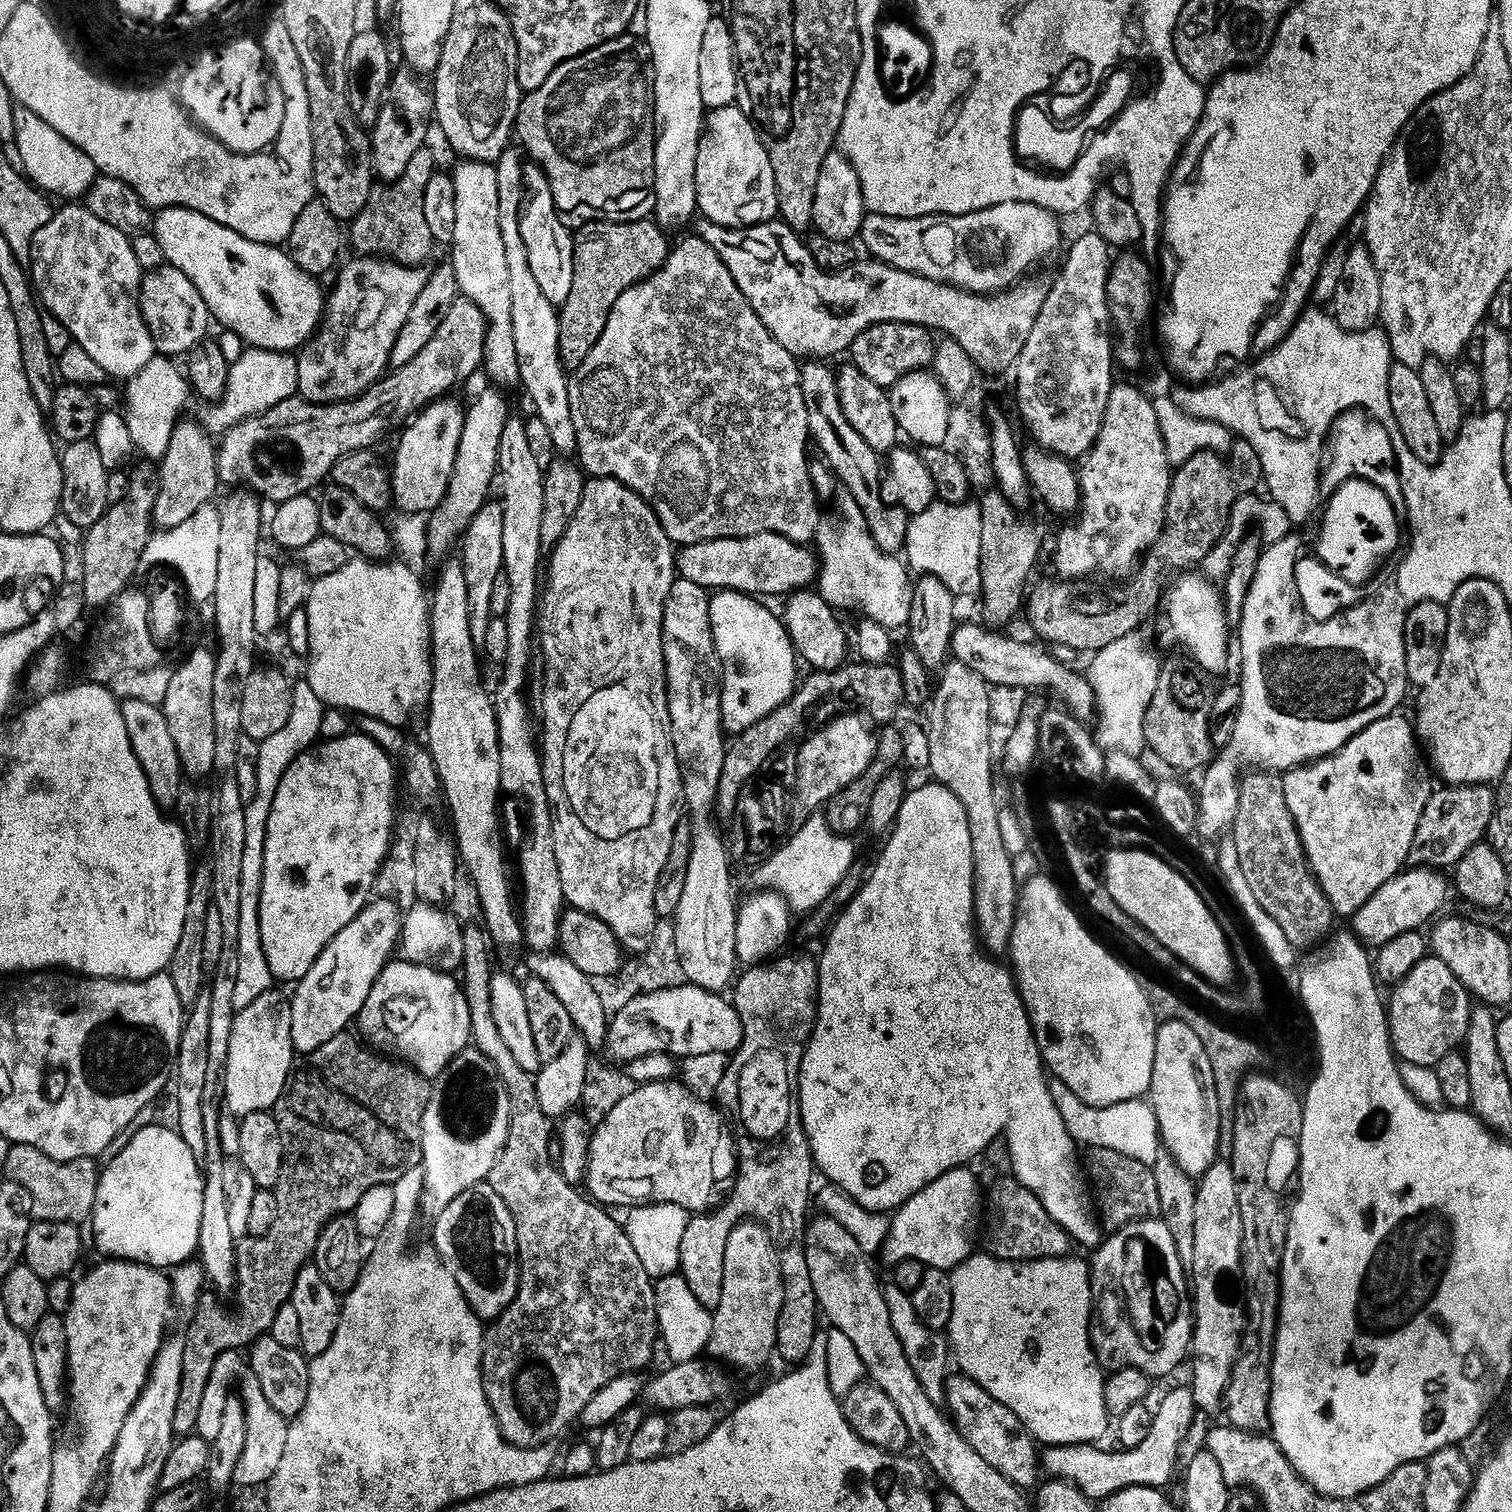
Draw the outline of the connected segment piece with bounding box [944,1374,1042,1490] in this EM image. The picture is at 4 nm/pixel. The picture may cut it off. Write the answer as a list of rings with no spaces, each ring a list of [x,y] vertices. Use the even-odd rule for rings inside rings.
[[[952,1374],[944,1383],[944,1404],[947,1415],[962,1438],[966,1438],[966,1442],[970,1442],[974,1451],[984,1461],[990,1462],[998,1474],[1002,1474],[1021,1490],[1037,1487],[1041,1479],[1039,1476],[1042,1476],[1042,1460],[1038,1455],[1037,1441],[1024,1429],[1020,1419],[1009,1408],[1002,1406],[1002,1402],[998,1402],[998,1398],[982,1390],[982,1386],[978,1386],[978,1382],[969,1376]]]

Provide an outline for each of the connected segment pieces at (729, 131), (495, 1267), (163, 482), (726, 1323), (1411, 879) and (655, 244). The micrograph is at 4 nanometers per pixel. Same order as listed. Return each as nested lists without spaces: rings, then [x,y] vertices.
[[[743,107],[714,108],[707,113],[704,135],[698,146],[696,167],[696,207],[703,219],[723,228],[753,228],[759,224],[773,223],[780,215],[778,190],[774,182],[774,166],[770,166],[770,154],[760,140],[756,125]]]
[[[477,1186],[468,1192],[458,1194],[454,1202],[439,1209],[440,1217],[436,1220],[436,1229],[432,1232],[432,1240],[436,1243],[436,1252],[448,1273],[458,1282],[462,1294],[468,1299],[468,1307],[476,1313],[481,1321],[495,1321],[504,1313],[508,1301],[516,1294],[520,1280],[520,1261],[516,1254],[516,1230],[512,1227],[512,1217],[508,1208],[498,1198],[498,1194],[487,1186]]]
[[[187,420],[176,425],[170,446],[158,464],[160,476],[158,472],[158,491],[154,496],[151,519],[160,530],[171,530],[188,524],[191,516],[215,494],[216,486],[220,484],[218,452],[213,437],[201,425],[200,429],[194,421]]]
[[[745,1220],[726,1238],[724,1251],[724,1272],[720,1275],[720,1301],[712,1312],[712,1333],[706,1347],[707,1355],[713,1361],[725,1360],[736,1368],[760,1368],[772,1356],[772,1348],[777,1347],[776,1327],[780,1321],[780,1310],[784,1305],[784,1279],[780,1275],[778,1249],[772,1242],[772,1236],[763,1224],[754,1220]]]
[[[1427,866],[1409,867],[1390,882],[1386,882],[1386,886],[1379,888],[1368,899],[1366,906],[1362,906],[1362,910],[1358,910],[1355,916],[1351,917],[1351,931],[1368,946],[1388,944],[1398,938],[1398,934],[1421,931],[1427,920],[1435,921],[1441,915],[1440,907],[1448,900],[1450,884],[1440,876],[1443,875],[1439,871]]]
[[[648,218],[631,220],[629,224],[592,222],[585,228],[588,229],[581,236],[575,237],[574,290],[570,290],[570,298],[558,312],[558,346],[560,360],[565,366],[579,366],[586,362],[618,298],[660,271],[670,251],[669,237],[664,229]]]

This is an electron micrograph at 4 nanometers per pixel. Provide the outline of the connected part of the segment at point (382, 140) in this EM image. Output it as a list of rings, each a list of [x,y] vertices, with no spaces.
[[[411,70],[397,71],[393,75],[392,83],[389,84],[384,101],[384,107],[380,110],[380,117],[375,128],[371,129],[370,139],[372,141],[372,170],[373,173],[385,184],[395,184],[401,180],[410,166],[410,158],[418,154],[420,148],[425,147],[428,141],[428,127],[434,124],[434,96],[423,84],[421,77]]]

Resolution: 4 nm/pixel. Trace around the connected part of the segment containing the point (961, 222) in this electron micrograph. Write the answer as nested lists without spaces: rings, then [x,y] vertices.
[[[1006,202],[999,204],[993,208],[986,210],[978,210],[971,212],[965,216],[946,216],[943,218],[925,218],[922,220],[915,220],[914,218],[890,218],[889,216],[877,216],[875,214],[868,214],[864,217],[864,225],[860,228],[858,237],[859,243],[864,243],[864,248],[869,252],[873,261],[881,264],[889,264],[891,268],[897,268],[903,272],[912,272],[916,276],[921,276],[927,280],[933,280],[939,284],[951,284],[953,288],[962,288],[966,292],[974,292],[977,296],[991,296],[998,292],[1006,292],[1011,288],[1017,287],[1021,283],[1020,280],[1027,274],[1031,268],[1039,266],[1043,260],[1048,260],[1060,248],[1060,224],[1056,213],[1047,212],[1044,208],[1039,208],[1033,204],[1023,204],[1022,202]]]

